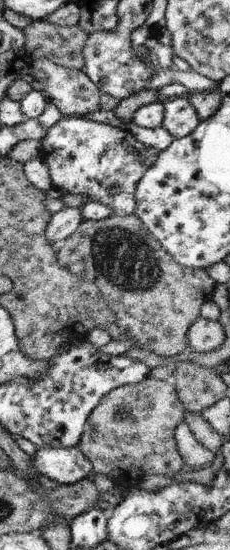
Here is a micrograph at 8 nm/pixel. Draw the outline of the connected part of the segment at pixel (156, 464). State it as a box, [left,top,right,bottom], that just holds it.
[76,376,184,479]

